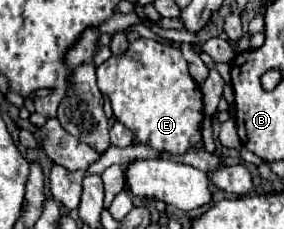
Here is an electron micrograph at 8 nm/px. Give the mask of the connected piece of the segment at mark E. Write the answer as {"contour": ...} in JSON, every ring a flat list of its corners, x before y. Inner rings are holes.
{"contour":[[139,38,129,44,127,52,123,52,121,56,111,56,97,68,97,86,103,96,109,96,115,118,135,134,135,142,145,142,169,154,183,154,189,146,203,148,201,130,199,130,199,124,203,120,201,90,195,84,195,80,189,76,187,62,181,50,173,46,165,46,157,40]]}

